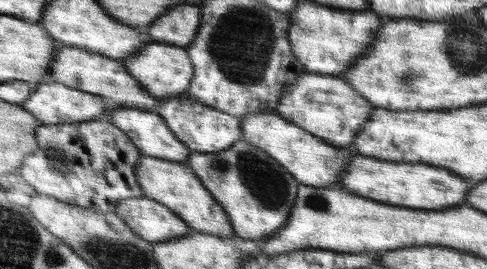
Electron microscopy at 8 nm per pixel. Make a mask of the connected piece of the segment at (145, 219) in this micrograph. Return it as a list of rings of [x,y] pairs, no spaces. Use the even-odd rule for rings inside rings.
[[[150,197],[119,200],[114,212],[135,234],[146,238],[152,245],[190,236],[195,232],[174,210]]]

